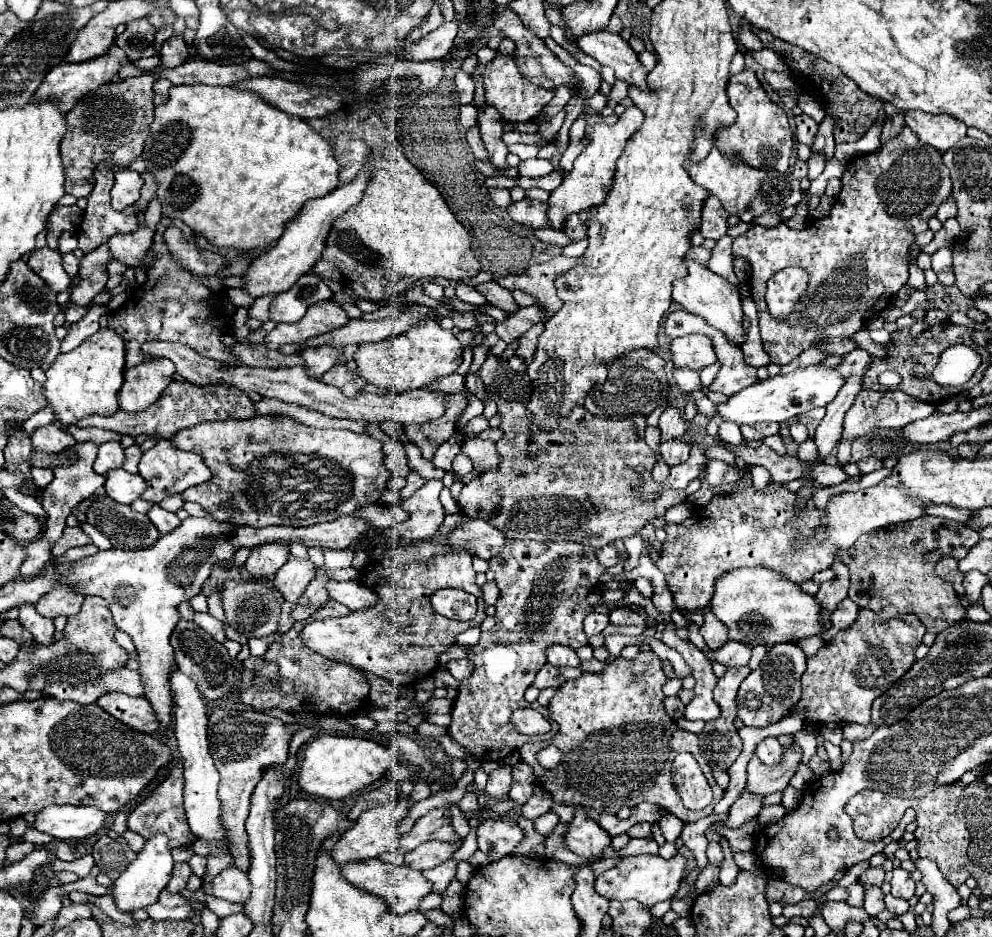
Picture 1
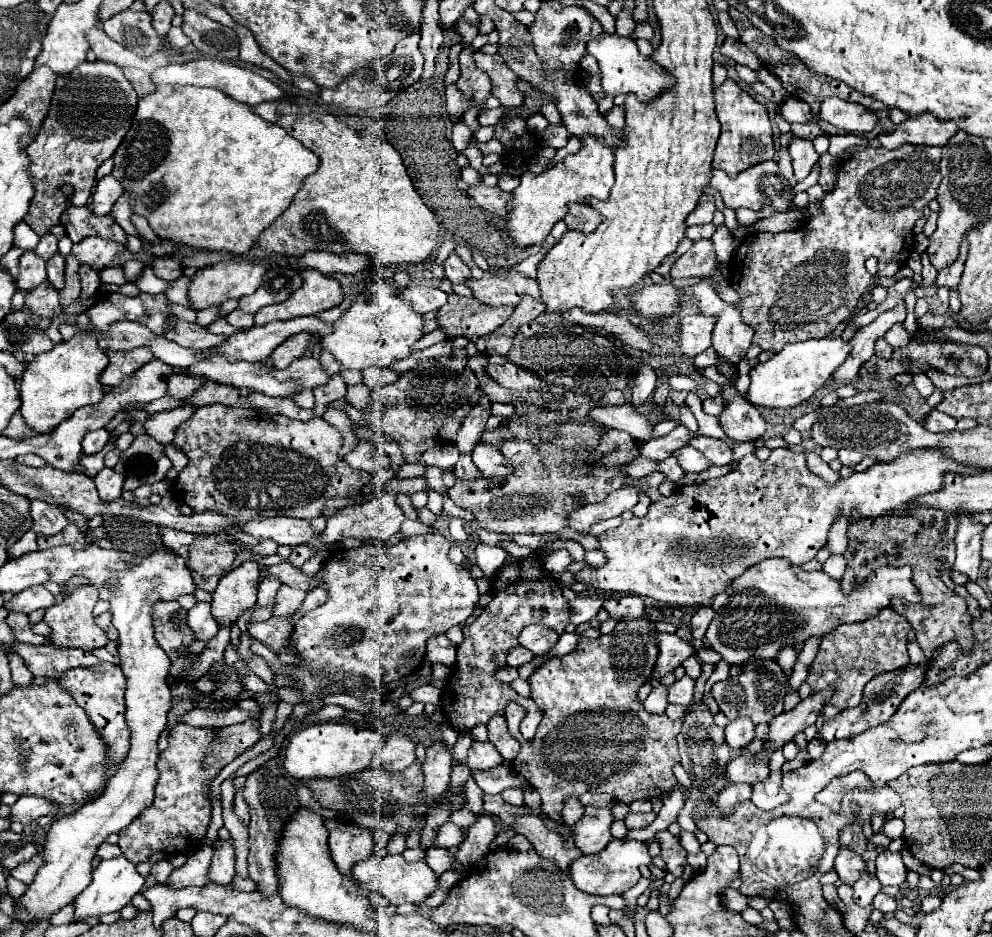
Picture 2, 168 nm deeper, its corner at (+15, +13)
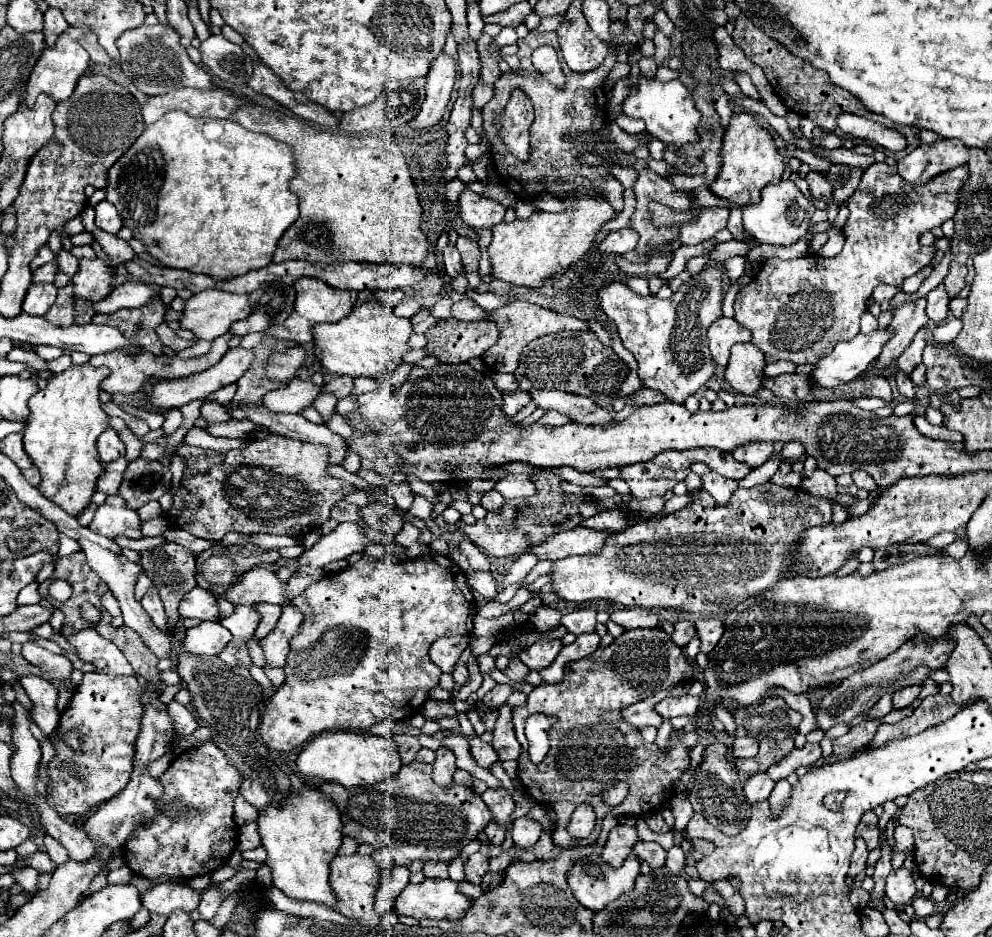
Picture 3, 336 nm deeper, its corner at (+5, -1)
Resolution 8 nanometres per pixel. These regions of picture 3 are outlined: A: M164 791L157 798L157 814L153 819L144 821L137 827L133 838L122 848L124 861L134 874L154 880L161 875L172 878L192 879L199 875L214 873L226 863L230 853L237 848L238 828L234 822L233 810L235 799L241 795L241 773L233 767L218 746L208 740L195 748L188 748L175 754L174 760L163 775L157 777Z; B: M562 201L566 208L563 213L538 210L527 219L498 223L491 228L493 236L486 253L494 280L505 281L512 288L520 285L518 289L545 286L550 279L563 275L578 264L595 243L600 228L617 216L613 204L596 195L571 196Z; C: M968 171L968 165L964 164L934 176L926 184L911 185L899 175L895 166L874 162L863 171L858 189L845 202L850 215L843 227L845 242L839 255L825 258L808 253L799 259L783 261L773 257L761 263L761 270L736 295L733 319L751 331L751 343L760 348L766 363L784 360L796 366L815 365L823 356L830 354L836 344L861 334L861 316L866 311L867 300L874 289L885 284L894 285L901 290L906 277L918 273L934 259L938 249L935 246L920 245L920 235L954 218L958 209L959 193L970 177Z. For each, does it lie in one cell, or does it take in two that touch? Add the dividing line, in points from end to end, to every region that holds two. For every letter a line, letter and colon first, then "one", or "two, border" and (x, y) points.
A: one
B: one
C: one

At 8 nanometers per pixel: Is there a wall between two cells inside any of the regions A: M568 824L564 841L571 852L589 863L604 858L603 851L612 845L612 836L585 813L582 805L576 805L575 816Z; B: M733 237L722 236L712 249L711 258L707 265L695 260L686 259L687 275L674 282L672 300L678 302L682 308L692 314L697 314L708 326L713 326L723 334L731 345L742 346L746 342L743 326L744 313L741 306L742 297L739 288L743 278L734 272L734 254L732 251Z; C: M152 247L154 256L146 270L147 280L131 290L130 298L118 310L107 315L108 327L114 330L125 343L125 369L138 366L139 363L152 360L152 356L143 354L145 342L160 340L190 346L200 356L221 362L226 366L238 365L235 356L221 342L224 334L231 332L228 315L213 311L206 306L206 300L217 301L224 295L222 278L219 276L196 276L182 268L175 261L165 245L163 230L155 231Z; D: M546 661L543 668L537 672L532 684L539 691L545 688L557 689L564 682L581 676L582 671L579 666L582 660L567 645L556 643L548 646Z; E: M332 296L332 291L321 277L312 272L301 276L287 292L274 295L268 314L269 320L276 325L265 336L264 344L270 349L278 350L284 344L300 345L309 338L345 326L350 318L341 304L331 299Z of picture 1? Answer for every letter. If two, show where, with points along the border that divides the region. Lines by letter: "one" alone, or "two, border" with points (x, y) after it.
A: one
B: two, border (705, 265), (721, 276), (737, 287)
C: one
D: two, border (547, 662), (557, 666), (578, 667)
E: two, border (330, 299), (323, 299), (313, 303), (294, 322), (280, 322), (276, 324)

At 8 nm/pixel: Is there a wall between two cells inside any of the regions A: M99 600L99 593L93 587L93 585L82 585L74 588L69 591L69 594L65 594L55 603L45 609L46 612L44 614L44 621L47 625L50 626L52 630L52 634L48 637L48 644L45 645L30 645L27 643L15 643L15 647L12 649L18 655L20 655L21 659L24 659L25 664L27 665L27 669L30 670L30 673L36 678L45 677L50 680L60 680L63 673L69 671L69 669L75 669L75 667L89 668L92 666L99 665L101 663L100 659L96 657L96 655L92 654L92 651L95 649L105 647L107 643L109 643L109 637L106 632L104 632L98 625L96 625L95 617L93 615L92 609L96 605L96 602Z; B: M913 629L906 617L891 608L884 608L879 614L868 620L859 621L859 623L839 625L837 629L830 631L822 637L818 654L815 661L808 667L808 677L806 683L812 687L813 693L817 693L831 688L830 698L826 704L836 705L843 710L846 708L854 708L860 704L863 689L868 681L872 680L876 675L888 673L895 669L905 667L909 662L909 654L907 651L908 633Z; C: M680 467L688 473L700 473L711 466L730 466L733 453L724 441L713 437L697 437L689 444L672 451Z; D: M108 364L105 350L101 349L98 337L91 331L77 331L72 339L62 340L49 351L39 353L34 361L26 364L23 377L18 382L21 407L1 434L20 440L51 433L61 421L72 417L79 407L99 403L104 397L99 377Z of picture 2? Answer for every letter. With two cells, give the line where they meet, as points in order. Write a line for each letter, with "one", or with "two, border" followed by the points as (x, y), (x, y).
A: two, border (49, 642), (61, 647), (75, 647), (91, 652)
B: one
C: two, border (688, 444), (695, 448), (711, 465)
D: two, border (19, 411), (23, 418), (39, 433)

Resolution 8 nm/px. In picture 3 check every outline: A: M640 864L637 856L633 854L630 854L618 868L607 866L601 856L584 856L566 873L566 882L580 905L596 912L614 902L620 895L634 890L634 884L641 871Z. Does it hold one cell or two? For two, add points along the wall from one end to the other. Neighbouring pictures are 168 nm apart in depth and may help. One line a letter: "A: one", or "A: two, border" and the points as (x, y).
A: one

